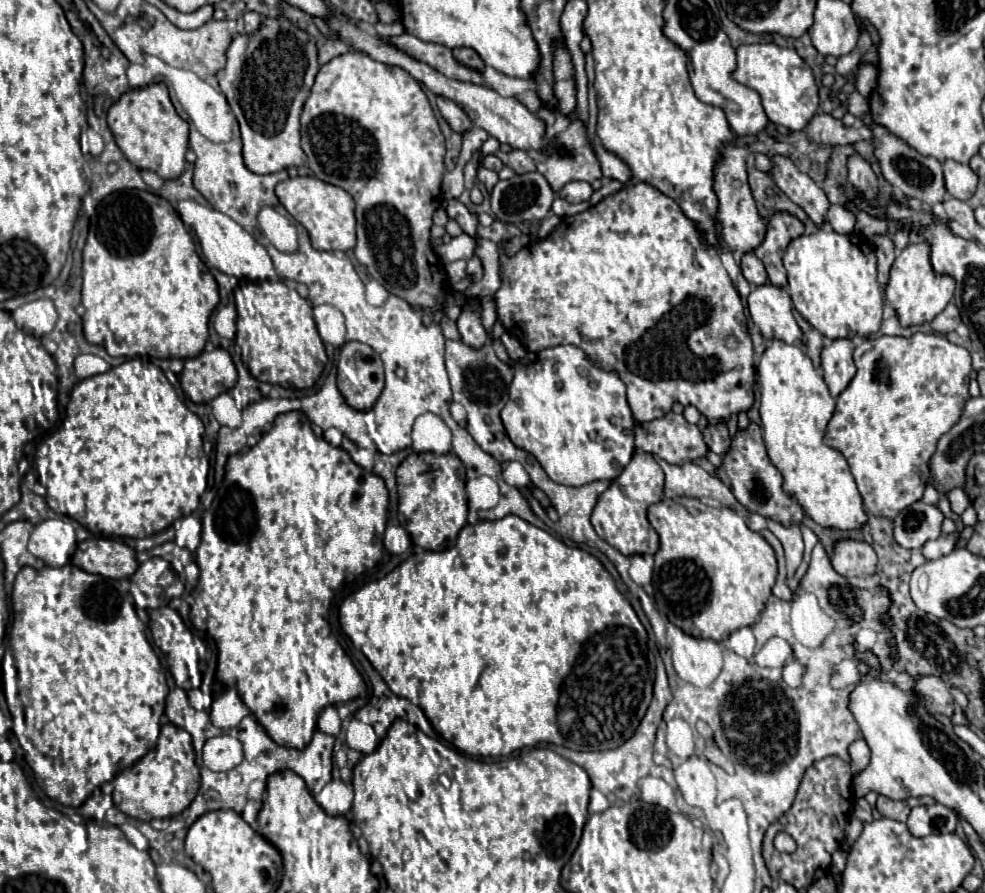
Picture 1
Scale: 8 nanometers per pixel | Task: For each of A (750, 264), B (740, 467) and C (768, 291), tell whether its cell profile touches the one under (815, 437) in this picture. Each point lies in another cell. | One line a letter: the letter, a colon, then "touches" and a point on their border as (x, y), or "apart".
A: apart
B: touches (779, 471)
C: touches (783, 341)

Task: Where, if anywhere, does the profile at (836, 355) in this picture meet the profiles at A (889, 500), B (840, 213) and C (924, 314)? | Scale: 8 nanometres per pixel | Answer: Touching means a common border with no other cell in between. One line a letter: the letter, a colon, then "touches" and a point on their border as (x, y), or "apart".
A: touches (855, 372)
B: apart
C: apart

